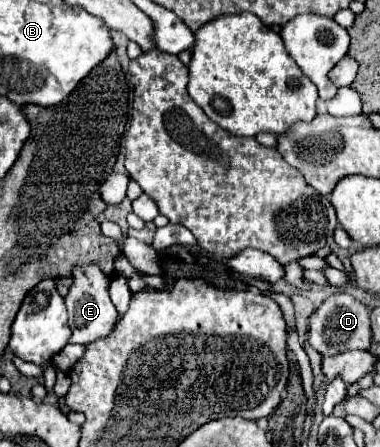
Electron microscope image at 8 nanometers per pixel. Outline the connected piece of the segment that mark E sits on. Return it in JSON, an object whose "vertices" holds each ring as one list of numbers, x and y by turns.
{"vertices":[[87,264,81,268,75,268,73,272,73,286,69,288,67,304,69,304,69,328,73,332,71,344,89,344,97,338,109,336,113,332,115,322,117,322,117,310,109,298,109,278,95,266]]}

